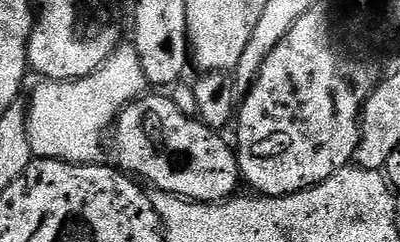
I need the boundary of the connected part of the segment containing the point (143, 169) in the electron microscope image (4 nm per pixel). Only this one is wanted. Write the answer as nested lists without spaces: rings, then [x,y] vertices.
[[[144,94],[119,112],[119,118],[113,128],[115,155],[120,163],[118,166],[124,172],[138,177],[144,184],[152,183],[152,188],[170,195],[180,195],[182,199],[189,199],[193,203],[221,203],[232,198],[238,192],[235,190],[241,186],[236,148],[232,144],[230,147],[218,130],[207,127],[198,118],[190,119],[173,100],[166,99],[163,95],[166,94]]]

